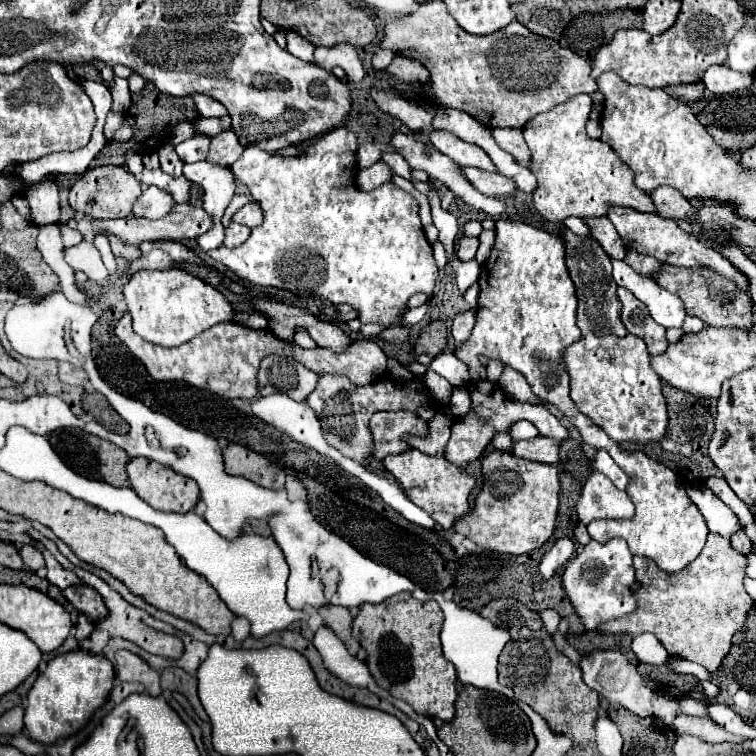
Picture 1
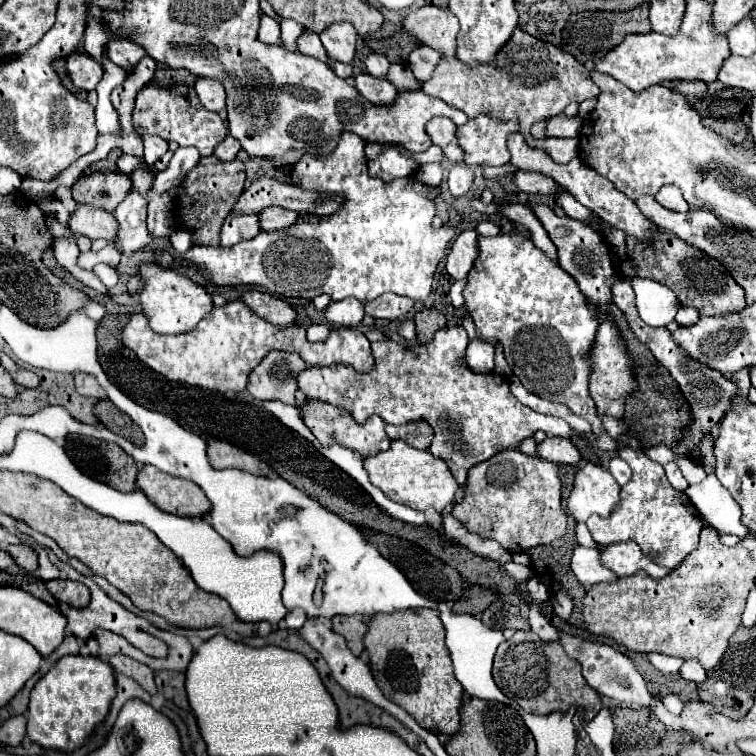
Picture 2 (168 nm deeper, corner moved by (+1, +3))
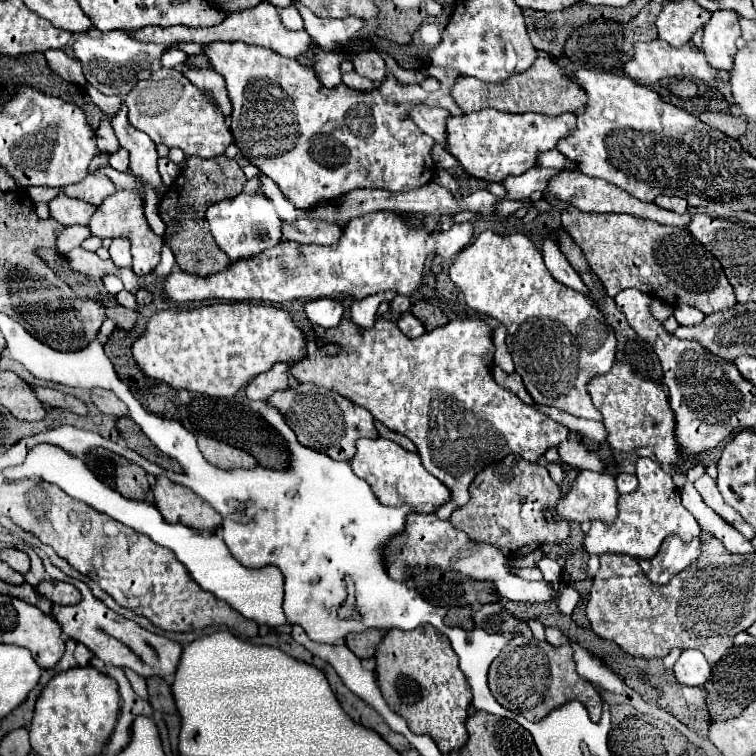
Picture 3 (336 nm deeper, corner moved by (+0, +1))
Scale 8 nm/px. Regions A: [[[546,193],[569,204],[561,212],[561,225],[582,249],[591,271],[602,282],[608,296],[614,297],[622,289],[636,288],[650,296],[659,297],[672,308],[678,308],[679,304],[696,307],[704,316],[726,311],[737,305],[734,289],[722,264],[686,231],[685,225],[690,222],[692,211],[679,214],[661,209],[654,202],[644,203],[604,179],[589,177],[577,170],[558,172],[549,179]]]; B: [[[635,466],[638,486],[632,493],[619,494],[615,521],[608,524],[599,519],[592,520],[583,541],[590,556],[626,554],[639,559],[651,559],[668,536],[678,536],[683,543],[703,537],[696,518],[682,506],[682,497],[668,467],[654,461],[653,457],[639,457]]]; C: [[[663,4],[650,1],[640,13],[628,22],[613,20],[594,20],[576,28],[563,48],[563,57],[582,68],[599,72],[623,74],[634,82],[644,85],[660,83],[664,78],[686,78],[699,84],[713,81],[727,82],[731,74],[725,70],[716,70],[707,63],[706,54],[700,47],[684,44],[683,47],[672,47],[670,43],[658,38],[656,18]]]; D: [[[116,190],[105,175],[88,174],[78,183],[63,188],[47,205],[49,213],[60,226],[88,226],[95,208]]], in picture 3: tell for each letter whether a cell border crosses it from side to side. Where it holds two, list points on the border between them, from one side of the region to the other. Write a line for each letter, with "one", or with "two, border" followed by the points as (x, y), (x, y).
A: two, border (569, 206), (572, 205), (584, 211), (629, 213), (662, 224), (684, 227)
B: one
C: two, border (657, 38), (646, 41), (638, 40), (632, 46), (631, 56), (621, 66), (623, 73)
D: two, border (61, 193), (89, 202), (95, 207)

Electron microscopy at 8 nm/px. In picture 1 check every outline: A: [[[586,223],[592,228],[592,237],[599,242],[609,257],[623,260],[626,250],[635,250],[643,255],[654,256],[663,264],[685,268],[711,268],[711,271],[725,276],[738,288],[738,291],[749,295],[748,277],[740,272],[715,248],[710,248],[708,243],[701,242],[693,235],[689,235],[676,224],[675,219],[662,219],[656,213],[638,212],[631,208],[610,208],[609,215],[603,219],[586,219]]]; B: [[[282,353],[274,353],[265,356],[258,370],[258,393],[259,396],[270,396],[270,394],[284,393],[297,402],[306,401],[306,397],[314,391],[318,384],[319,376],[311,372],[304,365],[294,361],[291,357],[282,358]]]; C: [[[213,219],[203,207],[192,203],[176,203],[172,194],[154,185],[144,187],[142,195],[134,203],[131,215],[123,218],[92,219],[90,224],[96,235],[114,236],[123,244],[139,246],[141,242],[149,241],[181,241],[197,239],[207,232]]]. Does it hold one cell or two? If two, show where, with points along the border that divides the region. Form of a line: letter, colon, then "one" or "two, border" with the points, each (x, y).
A: two, border (607, 216), (615, 227), (622, 243), (627, 248)
B: one
C: two, border (176, 203), (159, 218), (151, 219), (130, 215)

